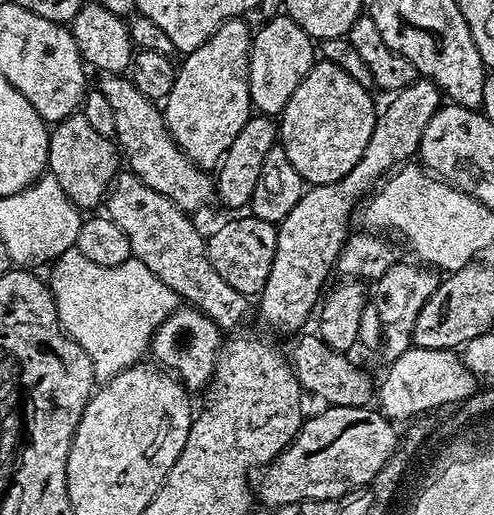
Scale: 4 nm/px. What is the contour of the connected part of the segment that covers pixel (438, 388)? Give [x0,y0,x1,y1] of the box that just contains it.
[378,345,478,421]

